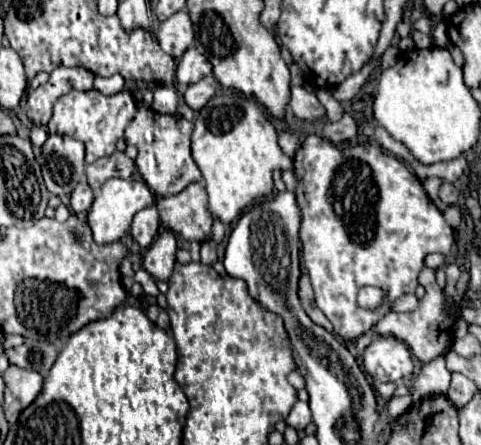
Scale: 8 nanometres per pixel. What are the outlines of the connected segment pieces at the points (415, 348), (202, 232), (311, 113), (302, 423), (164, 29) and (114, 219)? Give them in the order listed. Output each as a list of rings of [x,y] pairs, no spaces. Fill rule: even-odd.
[[[424,267],[424,269],[420,271],[418,281],[420,281],[420,283],[424,285],[424,289],[426,289],[426,295],[424,295],[424,299],[420,301],[420,307],[418,307],[414,313],[396,313],[396,311],[388,313],[386,317],[382,317],[382,319],[376,323],[374,331],[376,331],[378,335],[384,335],[384,337],[386,337],[386,335],[392,335],[392,337],[396,337],[398,341],[404,341],[404,343],[410,347],[410,351],[412,351],[422,363],[426,363],[426,361],[430,361],[432,357],[438,357],[438,355],[444,355],[444,353],[446,353],[448,343],[452,343],[454,317],[452,317],[452,313],[450,313],[448,307],[446,307],[446,297],[444,297],[444,291],[442,291],[442,289],[438,287],[438,283],[436,283],[434,269]],[[440,333],[446,333],[448,339],[446,339],[446,341],[440,341]]]
[[[200,183],[188,185],[178,195],[158,199],[160,225],[186,243],[204,243],[212,239],[212,215],[206,209],[206,189]]]
[[[292,87],[292,99],[290,99],[290,111],[304,121],[326,121],[326,109],[320,105],[314,93],[302,89],[302,87]]]
[[[298,400],[286,419],[286,423],[294,429],[304,429],[312,421],[312,413],[308,402]]]
[[[180,11],[180,13],[174,13],[168,21],[162,21],[156,31],[156,39],[158,39],[160,47],[178,61],[182,57],[182,53],[194,41],[192,21],[188,21],[188,13]]]
[[[108,179],[104,183],[104,187],[100,189],[100,193],[96,195],[92,209],[88,213],[88,223],[92,227],[92,235],[94,241],[104,245],[104,243],[112,243],[118,241],[120,237],[124,237],[130,231],[130,223],[132,217],[142,211],[144,207],[154,205],[154,195],[150,193],[150,187],[142,181],[142,179]]]

